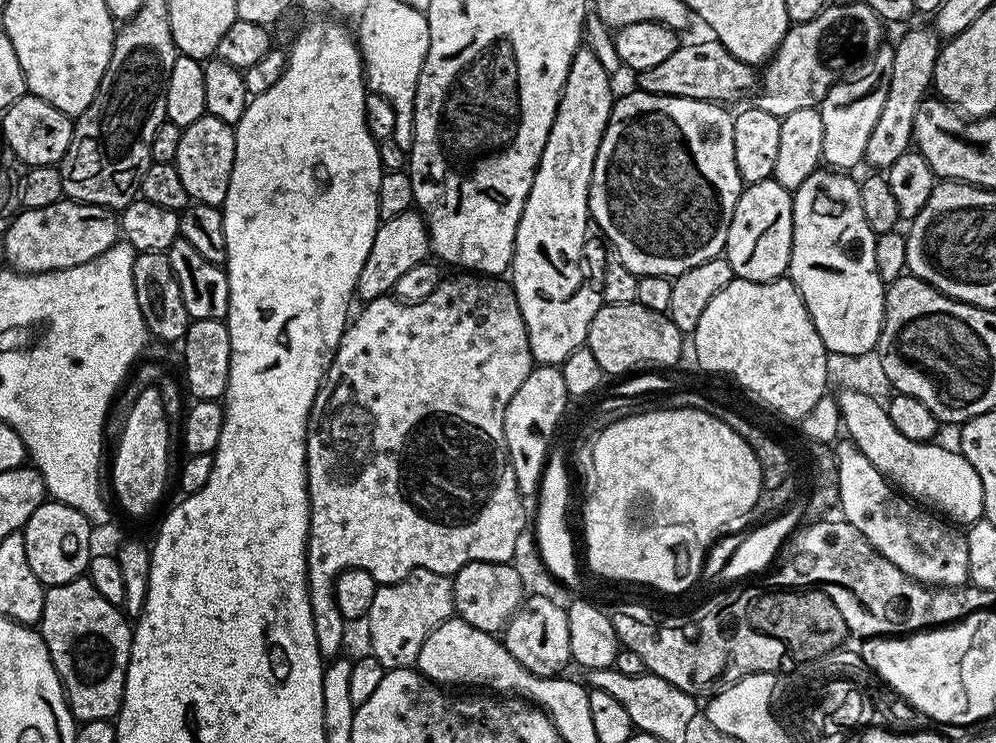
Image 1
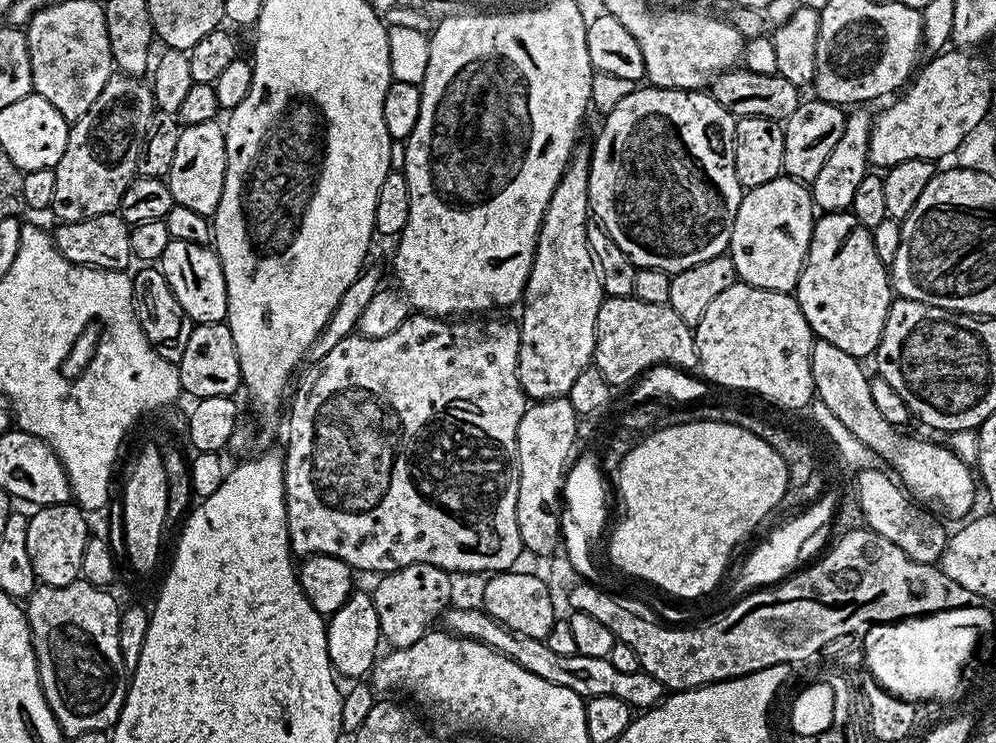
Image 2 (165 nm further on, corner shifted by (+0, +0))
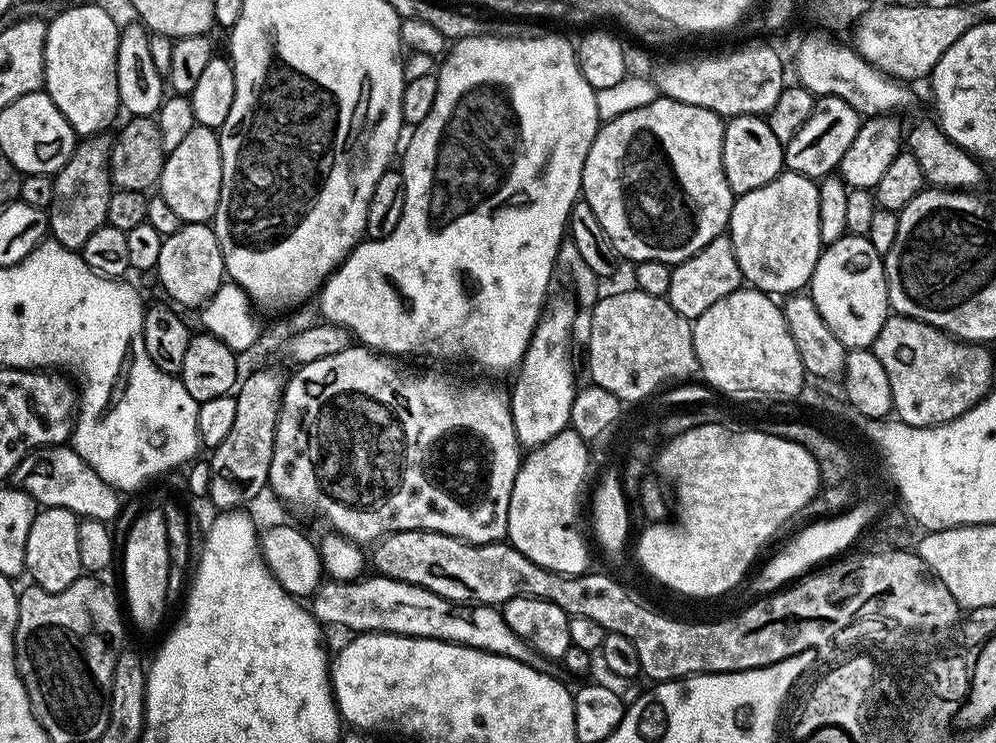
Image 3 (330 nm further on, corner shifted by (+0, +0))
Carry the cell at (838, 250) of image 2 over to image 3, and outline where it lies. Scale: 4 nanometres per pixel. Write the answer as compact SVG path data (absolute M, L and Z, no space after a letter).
M846 234L838 238L838 242L827 245L821 251L818 262L814 266L810 297L814 306L818 308L818 313L825 320L826 326L834 332L835 337L846 349L872 348L890 315L888 280L884 276L884 256L878 250L874 250L867 236Z

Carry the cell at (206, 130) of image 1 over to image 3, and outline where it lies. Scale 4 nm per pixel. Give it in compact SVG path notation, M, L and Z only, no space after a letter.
M192 128L178 146L164 158L158 194L173 208L185 224L208 224L218 210L222 194L222 150L219 135L213 129Z

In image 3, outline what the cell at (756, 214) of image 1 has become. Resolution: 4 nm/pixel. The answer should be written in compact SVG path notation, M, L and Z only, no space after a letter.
M785 170L766 182L766 186L758 186L758 190L750 190L733 199L726 232L732 237L741 277L751 287L769 294L796 294L811 285L814 266L822 251L818 234L819 193L820 185L815 179Z

